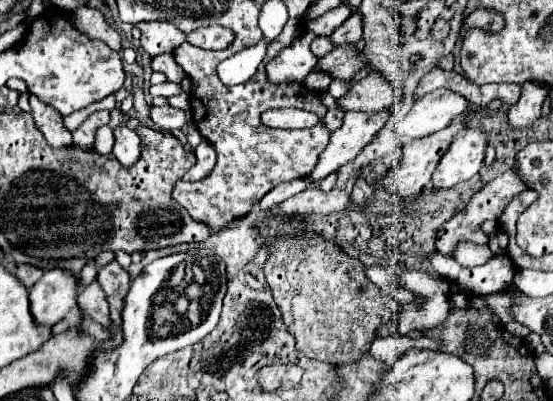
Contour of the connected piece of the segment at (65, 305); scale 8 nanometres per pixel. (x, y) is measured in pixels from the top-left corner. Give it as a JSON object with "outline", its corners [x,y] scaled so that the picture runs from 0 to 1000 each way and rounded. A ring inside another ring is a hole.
{"outline":[[[110,668],[81,673],[74,698],[52,723],[60,793],[71,808],[103,808],[136,763],[143,718],[139,683]]]}

